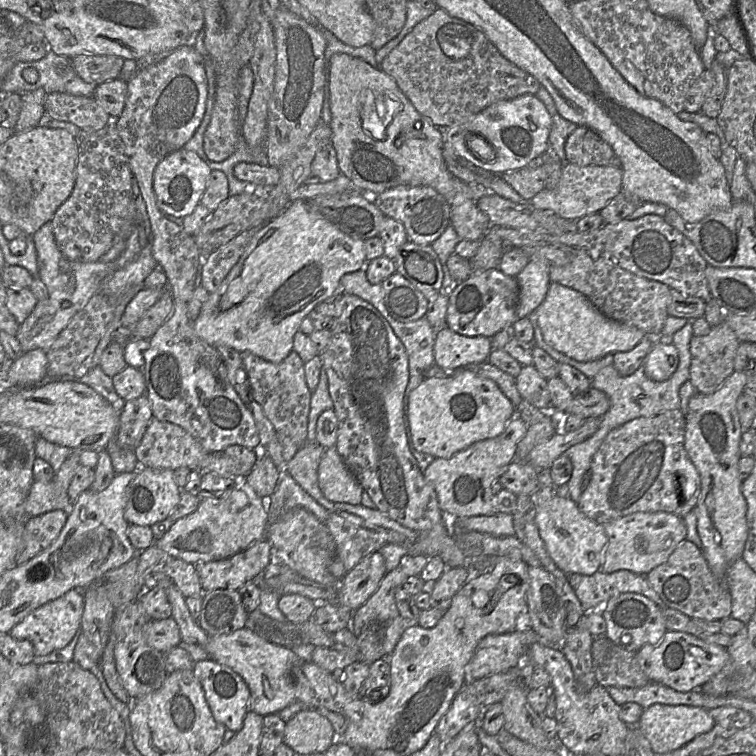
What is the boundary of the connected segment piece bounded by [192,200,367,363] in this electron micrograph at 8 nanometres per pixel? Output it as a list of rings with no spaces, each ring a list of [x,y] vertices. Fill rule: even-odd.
[[[296,200],[290,203],[277,217],[262,225],[261,229],[252,238],[245,252],[236,265],[230,270],[218,289],[209,294],[199,316],[192,322],[196,335],[206,343],[217,347],[220,345],[233,348],[239,352],[250,352],[264,360],[279,363],[283,361],[293,348],[293,339],[297,331],[300,331],[302,320],[321,302],[332,300],[340,290],[340,279],[347,273],[363,269],[367,263],[365,257],[365,240],[353,238],[333,225],[320,215],[312,212],[306,200]]]

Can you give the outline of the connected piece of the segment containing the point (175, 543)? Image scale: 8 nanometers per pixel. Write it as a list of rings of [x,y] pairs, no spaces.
[[[236,484],[219,497],[201,499],[196,511],[174,522],[154,544],[165,557],[196,565],[229,558],[258,540],[266,539],[267,526],[264,499],[244,485]]]

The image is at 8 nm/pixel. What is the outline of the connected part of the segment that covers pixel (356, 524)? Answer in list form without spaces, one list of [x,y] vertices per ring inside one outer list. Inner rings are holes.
[[[330,512],[324,521],[336,544],[336,556],[351,571],[368,554],[386,544],[412,546],[404,535],[386,529],[347,512]]]

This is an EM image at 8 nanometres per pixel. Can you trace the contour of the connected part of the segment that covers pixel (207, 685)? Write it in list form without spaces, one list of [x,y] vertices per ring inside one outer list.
[[[214,660],[194,662],[193,674],[202,686],[214,719],[236,733],[248,711],[250,691],[243,678]]]

